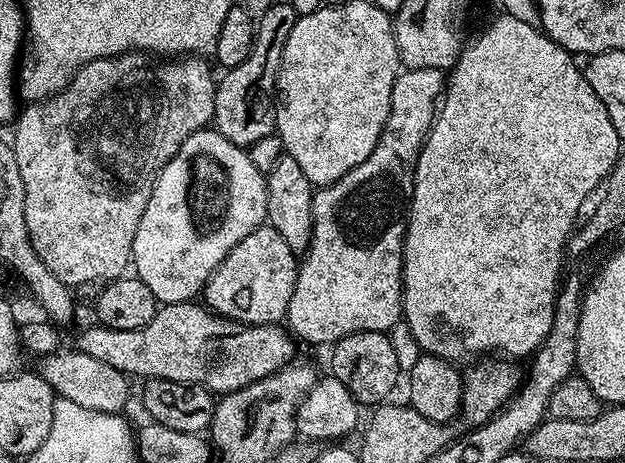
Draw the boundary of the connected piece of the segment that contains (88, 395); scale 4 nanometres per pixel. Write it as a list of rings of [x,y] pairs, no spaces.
[[[74,348],[66,349],[38,358],[39,376],[48,381],[59,397],[78,403],[81,407],[89,407],[91,411],[122,414],[127,405],[127,396],[131,393],[132,382],[128,374],[117,371],[117,367],[109,367],[109,363],[101,363],[101,359],[93,359],[93,355],[85,355]]]

